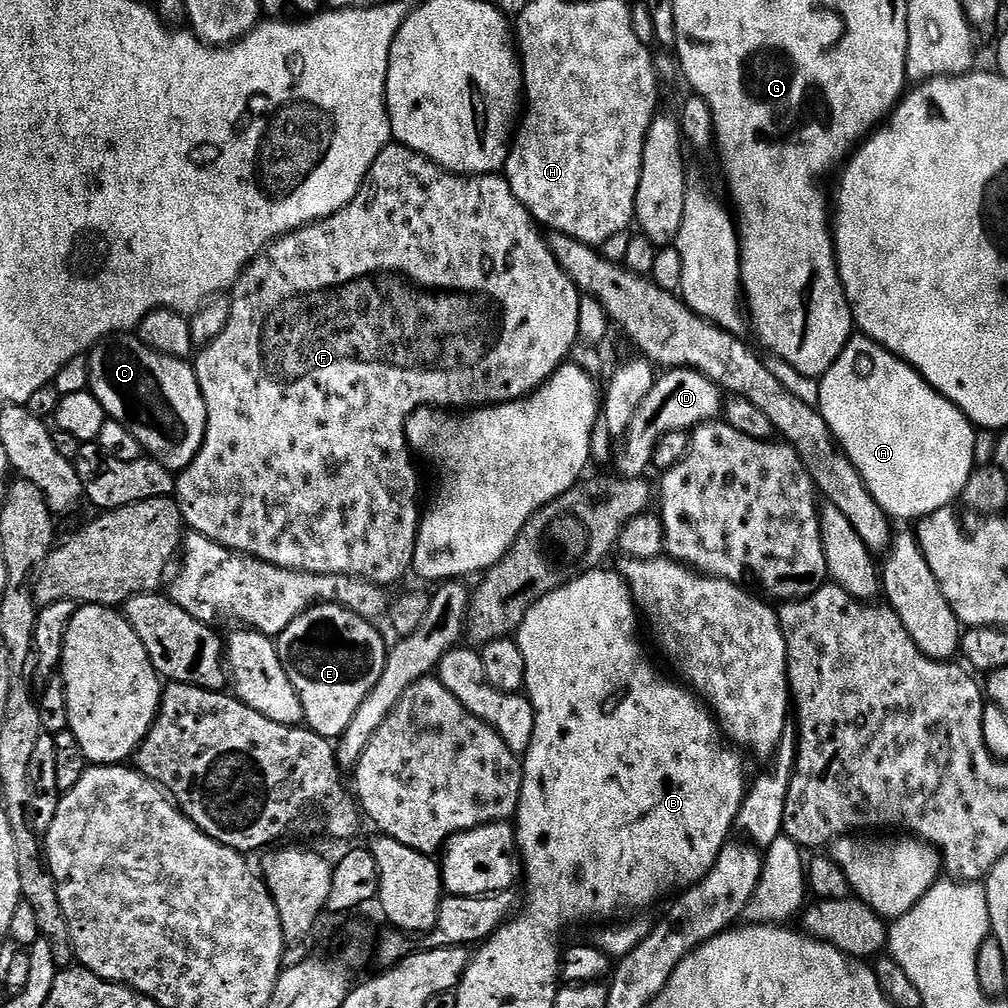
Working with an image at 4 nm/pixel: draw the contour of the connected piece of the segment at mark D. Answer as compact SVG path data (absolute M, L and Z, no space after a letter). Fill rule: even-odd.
M674 368L657 375L650 394L638 410L634 410L634 422L622 437L622 443L614 456L614 468L622 476L643 477L644 471L652 468L654 446L662 434L674 430L688 432L701 424L715 421L725 407L726 396L719 384L706 378L701 372L692 368ZM718 415L718 416L716 416Z

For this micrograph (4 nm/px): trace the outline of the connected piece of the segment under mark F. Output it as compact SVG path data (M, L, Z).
M389 142L378 154L378 158L372 164L371 172L364 179L364 185L361 186L358 194L346 207L338 210L332 216L327 216L324 220L318 220L306 228L298 228L294 232L288 232L278 240L273 240L244 269L244 273L238 277L231 289L230 295L232 297L232 309L226 330L222 330L222 334L218 334L218 338L214 338L214 342L210 342L204 348L199 349L194 360L198 386L202 390L202 398L206 402L206 434L202 446L190 462L190 466L176 476L174 499L180 508L180 516L191 531L202 534L222 546L231 548L233 552L242 552L245 556L252 556L255 560L265 560L268 564L295 572L357 576L381 586L389 586L388 584L402 579L404 575L409 575L414 558L416 535L420 529L420 517L422 515L420 476L416 473L417 461L414 459L412 449L408 447L408 439L406 438L406 422L410 418L410 414L429 406L445 410L479 410L485 406L509 404L511 400L520 400L523 396L530 396L539 389L540 385L546 384L548 379L560 369L560 365L569 359L572 348L579 341L578 312L582 293L574 281L565 274L561 264L554 258L541 225L533 220L532 215L526 210L526 206L522 206L522 202L518 202L518 198L514 194L514 190L508 185L507 179L500 174L473 176L471 174L445 172L432 160L426 159L422 154L410 150L406 145L399 142Z

